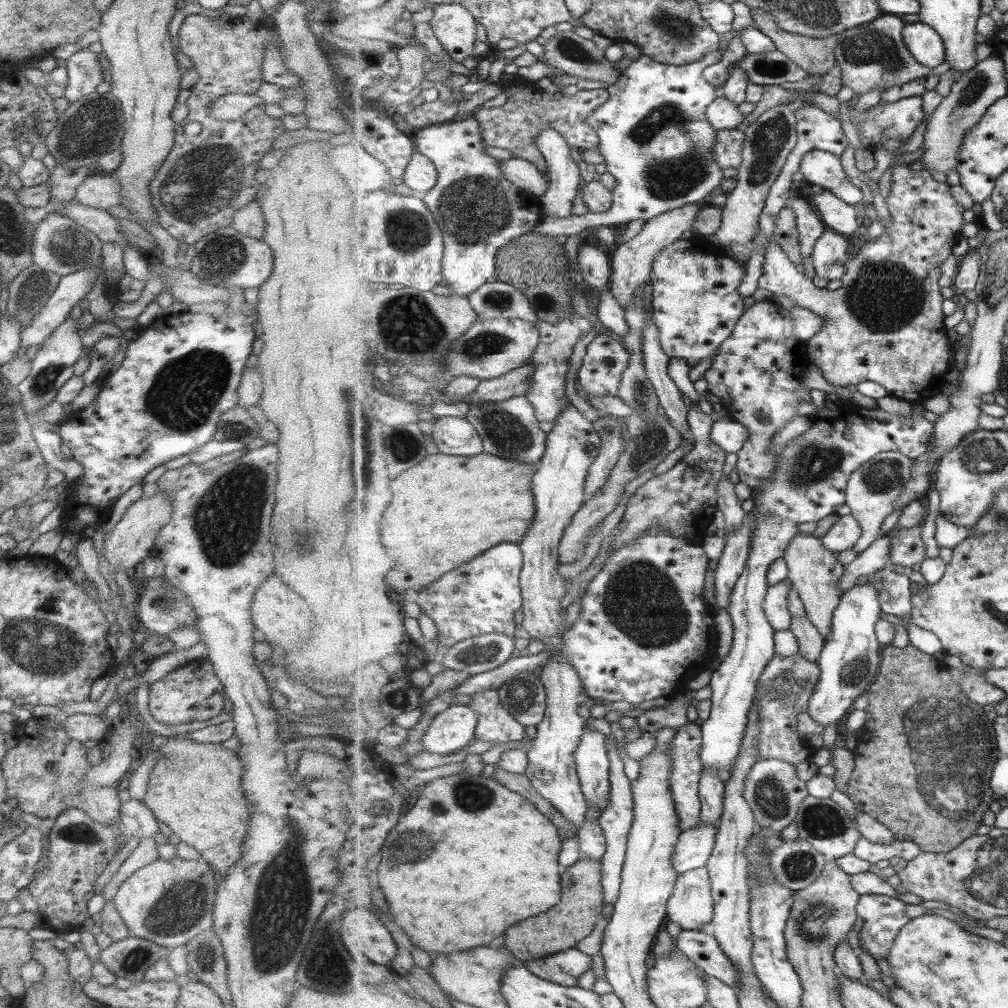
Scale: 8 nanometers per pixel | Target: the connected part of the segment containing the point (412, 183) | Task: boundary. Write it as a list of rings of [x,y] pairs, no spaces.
[[[416,151],[409,163],[403,181],[416,195],[421,198],[438,183],[439,173],[436,164],[427,156]]]

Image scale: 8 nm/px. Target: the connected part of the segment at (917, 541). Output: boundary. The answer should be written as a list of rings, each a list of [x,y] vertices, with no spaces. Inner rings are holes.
[[[895,526],[892,542],[892,564],[899,564],[906,569],[915,564],[922,564],[928,558],[927,545],[922,537],[923,527],[905,528]]]

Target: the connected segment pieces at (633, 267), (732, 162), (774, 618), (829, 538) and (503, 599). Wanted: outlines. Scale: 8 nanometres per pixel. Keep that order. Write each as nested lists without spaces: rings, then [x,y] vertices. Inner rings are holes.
[[[691,204],[657,216],[651,221],[646,221],[643,231],[637,237],[630,238],[628,241],[624,240],[617,248],[612,256],[610,287],[625,310],[626,306],[632,303],[636,288],[652,279],[653,264],[659,258],[661,251],[677,243],[685,232],[694,231],[695,224],[693,222],[697,221],[699,213],[703,210],[703,207]]]
[[[719,130],[718,143],[716,144],[716,157],[722,168],[735,167],[739,169],[744,161],[744,144],[746,131]]]
[[[787,577],[779,584],[768,588],[764,607],[773,628],[787,630],[792,627],[792,612],[789,606],[791,579]]]
[[[852,514],[843,515],[824,536],[824,545],[838,553],[853,549],[862,537],[862,532],[860,522]]]
[[[501,543],[446,572],[439,580],[421,589],[414,601],[420,606],[423,615],[434,621],[441,645],[452,647],[468,638],[493,633],[514,638],[519,629],[515,624],[515,612],[524,606],[520,585],[523,567],[524,552],[520,545]]]

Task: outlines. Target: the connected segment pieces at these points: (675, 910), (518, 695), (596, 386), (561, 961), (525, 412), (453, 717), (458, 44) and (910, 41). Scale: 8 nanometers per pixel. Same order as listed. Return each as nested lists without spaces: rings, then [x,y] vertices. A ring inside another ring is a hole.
[[[701,867],[679,875],[676,890],[669,899],[667,921],[680,924],[683,930],[697,930],[702,928],[704,924],[711,924],[716,915],[716,910],[709,871],[706,867]]]
[[[524,673],[498,690],[501,703],[525,727],[537,726],[548,711],[548,694],[538,676]]]
[[[597,335],[587,346],[586,356],[579,368],[577,380],[583,386],[583,392],[597,396],[616,396],[620,391],[622,374],[630,365],[629,352],[619,342],[611,340],[608,335]]]
[[[568,948],[548,957],[527,961],[525,965],[535,976],[561,986],[580,986],[580,978],[592,971],[594,960],[576,948]]]
[[[514,396],[499,402],[469,402],[465,418],[481,435],[485,453],[537,465],[548,447],[548,434],[541,428],[540,420],[536,417],[535,405],[526,396]]]
[[[453,705],[437,715],[424,736],[424,751],[443,756],[458,753],[465,746],[473,746],[479,716],[469,705]]]
[[[457,3],[437,5],[430,23],[452,60],[461,63],[469,56],[474,57],[477,20],[465,6]]]
[[[923,21],[906,23],[904,39],[913,53],[913,56],[921,63],[929,65],[931,68],[943,64],[947,61],[948,48],[944,38],[930,24]]]

